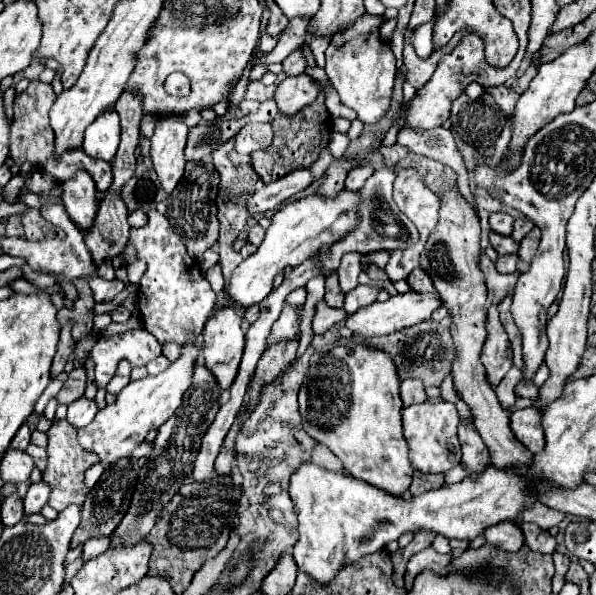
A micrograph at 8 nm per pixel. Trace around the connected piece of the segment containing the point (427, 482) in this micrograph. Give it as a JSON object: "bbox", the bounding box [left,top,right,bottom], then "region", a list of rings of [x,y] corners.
{"bbox":[410,471,444,495],"region":[[[414,471],[414,481],[410,485],[410,493],[418,495],[418,493],[426,493],[426,491],[438,489],[442,485],[444,485],[444,475],[428,475],[428,473]]]}

